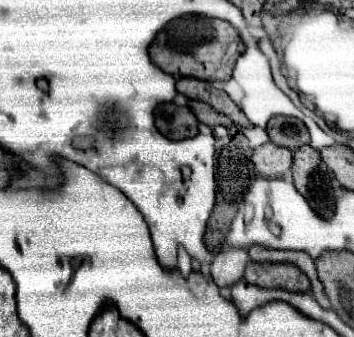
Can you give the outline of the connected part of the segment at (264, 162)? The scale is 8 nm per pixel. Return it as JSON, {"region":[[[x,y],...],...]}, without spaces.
{"region":[[[267,142],[253,150],[251,160],[261,176],[271,178],[271,176],[283,176],[291,168],[293,154],[291,154],[291,150],[287,150],[283,146],[275,146],[273,142]]]}

